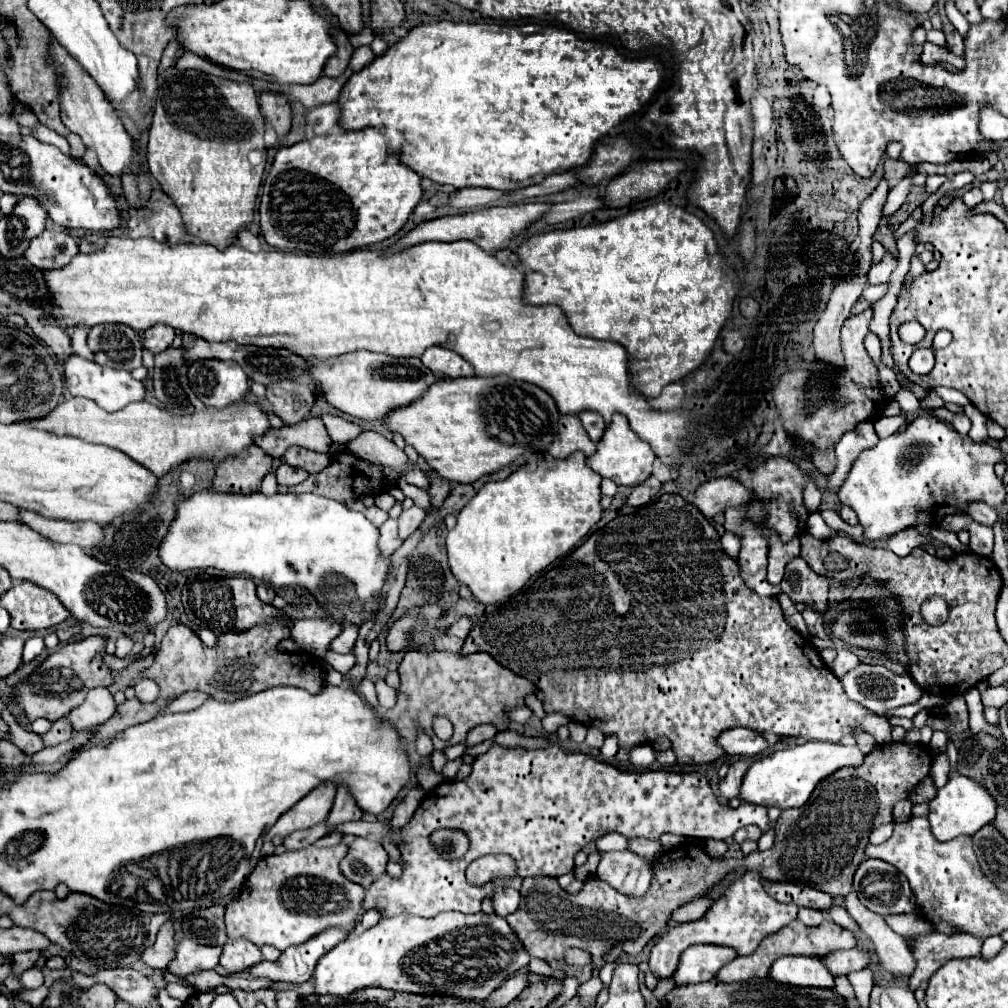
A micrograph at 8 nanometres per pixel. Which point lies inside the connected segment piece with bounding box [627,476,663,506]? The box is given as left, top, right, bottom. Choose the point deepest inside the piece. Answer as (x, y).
(644, 492)

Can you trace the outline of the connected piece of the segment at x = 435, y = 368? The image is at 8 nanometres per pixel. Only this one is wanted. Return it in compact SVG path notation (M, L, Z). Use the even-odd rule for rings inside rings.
M431 346L431 348L427 348L423 352L421 360L437 376L449 376L449 378L473 376L471 364L467 360L463 360L457 352L447 350L443 346Z

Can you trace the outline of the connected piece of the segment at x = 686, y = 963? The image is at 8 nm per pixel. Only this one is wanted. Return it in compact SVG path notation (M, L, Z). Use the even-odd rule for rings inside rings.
M693 944L687 948L677 964L677 970L673 974L675 986L689 986L707 982L715 976L715 972L735 960L739 954L729 946L711 946L711 944Z

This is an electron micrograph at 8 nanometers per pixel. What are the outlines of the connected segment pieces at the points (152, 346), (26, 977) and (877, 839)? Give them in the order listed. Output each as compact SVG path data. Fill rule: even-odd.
M155 324L155 326L151 326L151 328L145 332L143 346L149 348L149 350L155 354L155 352L161 352L163 348L171 346L173 338L175 338L175 330L173 330L171 326Z
M32 967L22 973L20 982L23 988L35 989L43 985L44 978L41 971L37 967Z
M887 824L887 826L879 826L875 828L875 832L871 832L871 844L881 844L885 842L893 832L893 824Z

